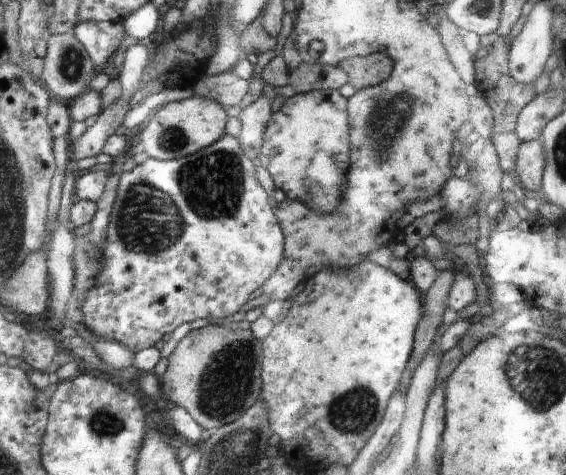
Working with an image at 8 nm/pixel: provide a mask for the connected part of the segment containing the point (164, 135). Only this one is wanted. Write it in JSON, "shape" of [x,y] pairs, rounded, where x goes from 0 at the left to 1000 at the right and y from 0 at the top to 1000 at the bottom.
{"shape":[[[341,202],[279,229],[265,244],[263,257],[251,263],[240,295],[254,307],[254,320],[265,331],[283,339],[314,335],[348,322],[350,316],[364,314],[383,299],[398,282],[398,257],[401,240],[390,219]]]}

